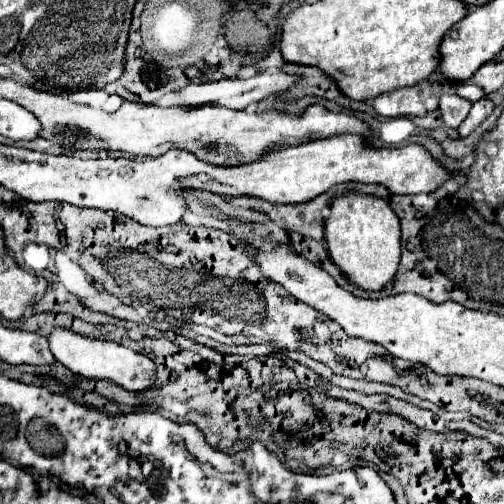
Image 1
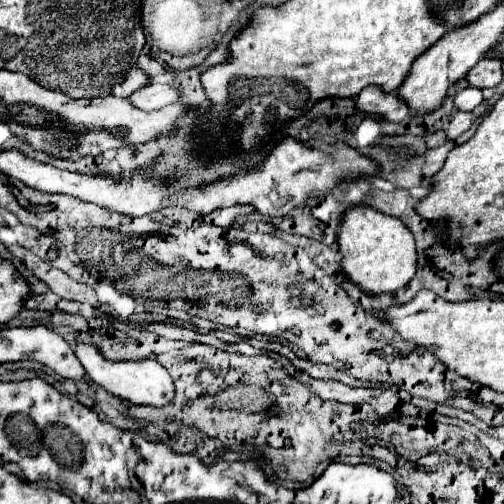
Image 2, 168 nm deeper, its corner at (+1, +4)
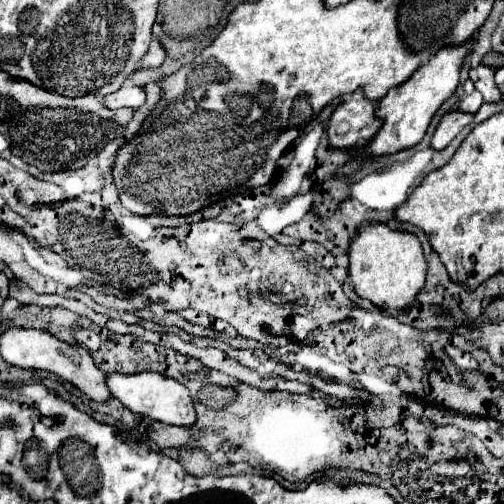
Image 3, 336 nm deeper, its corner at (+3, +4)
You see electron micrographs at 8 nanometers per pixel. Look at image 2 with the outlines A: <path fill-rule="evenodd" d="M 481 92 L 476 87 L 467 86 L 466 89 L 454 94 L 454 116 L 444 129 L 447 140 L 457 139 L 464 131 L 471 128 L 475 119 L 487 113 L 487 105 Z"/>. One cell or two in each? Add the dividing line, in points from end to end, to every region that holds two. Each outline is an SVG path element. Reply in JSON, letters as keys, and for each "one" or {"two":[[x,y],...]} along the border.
{"A":{"two":[[484,101],[481,101],[470,110],[455,110]]}}

